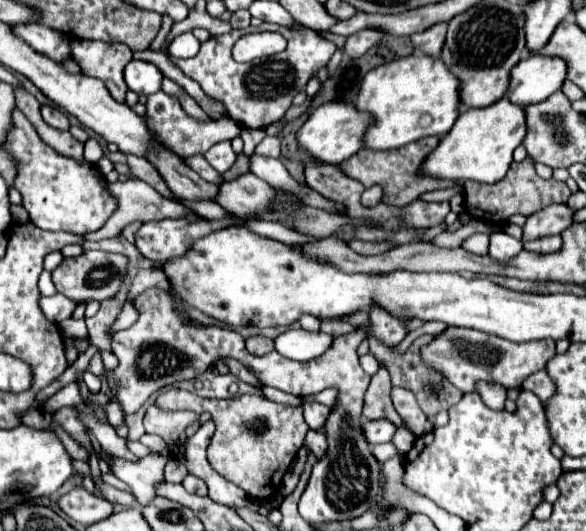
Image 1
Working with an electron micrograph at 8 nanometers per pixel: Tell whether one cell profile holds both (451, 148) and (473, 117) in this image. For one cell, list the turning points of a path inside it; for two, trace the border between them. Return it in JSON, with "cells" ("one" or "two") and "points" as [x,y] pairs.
{"cells":"one","points":[[458,133]]}

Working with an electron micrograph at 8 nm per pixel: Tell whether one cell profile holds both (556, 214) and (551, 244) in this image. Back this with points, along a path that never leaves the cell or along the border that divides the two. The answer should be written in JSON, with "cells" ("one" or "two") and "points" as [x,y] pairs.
{"cells":"two","points":[[523,243],[528,243],[532,240],[539,240],[540,238],[546,236],[553,236],[556,234],[561,235]]}

